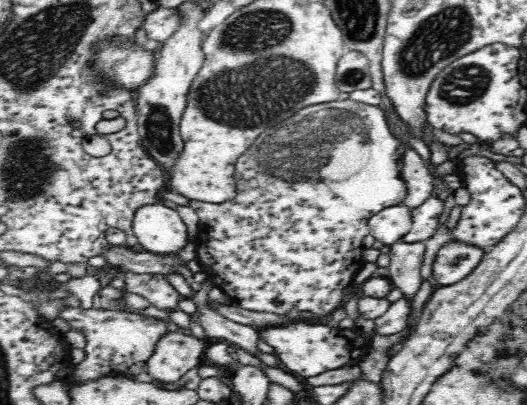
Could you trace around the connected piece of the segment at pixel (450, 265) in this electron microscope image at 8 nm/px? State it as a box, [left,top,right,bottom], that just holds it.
[432,241,484,286]

